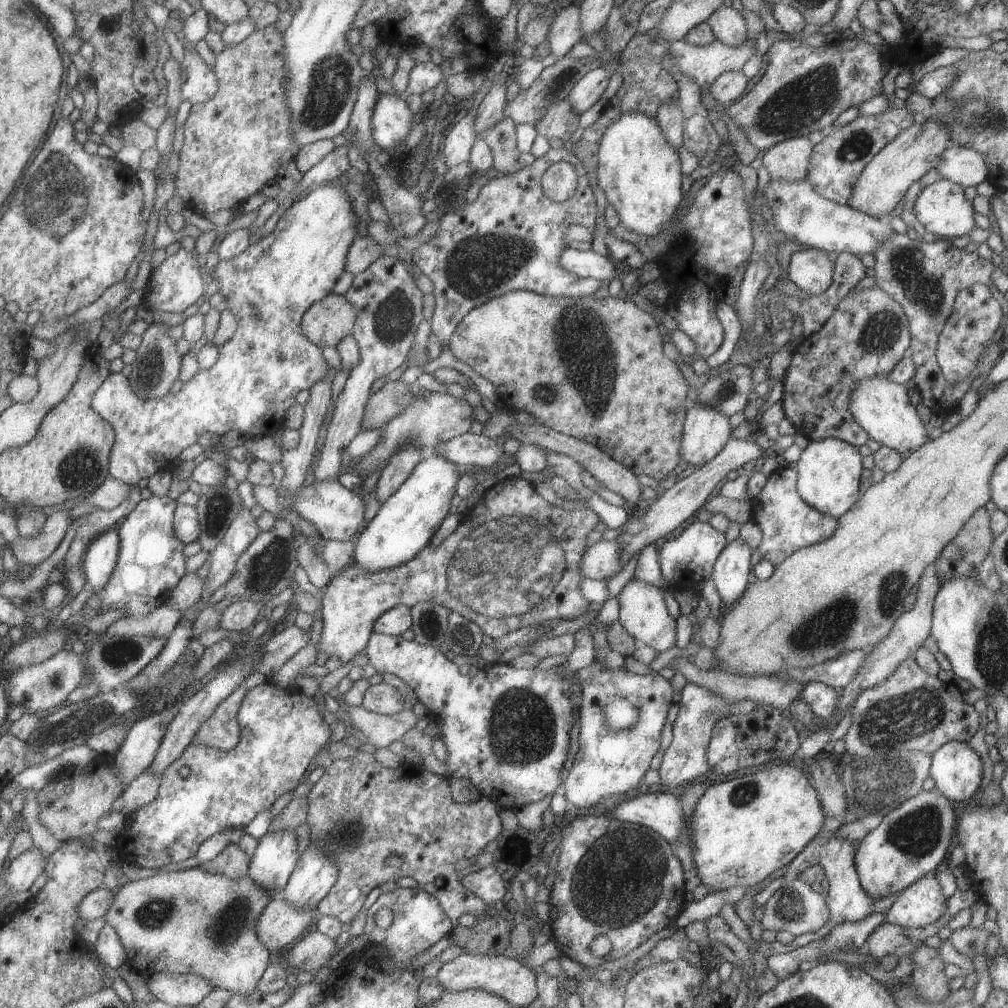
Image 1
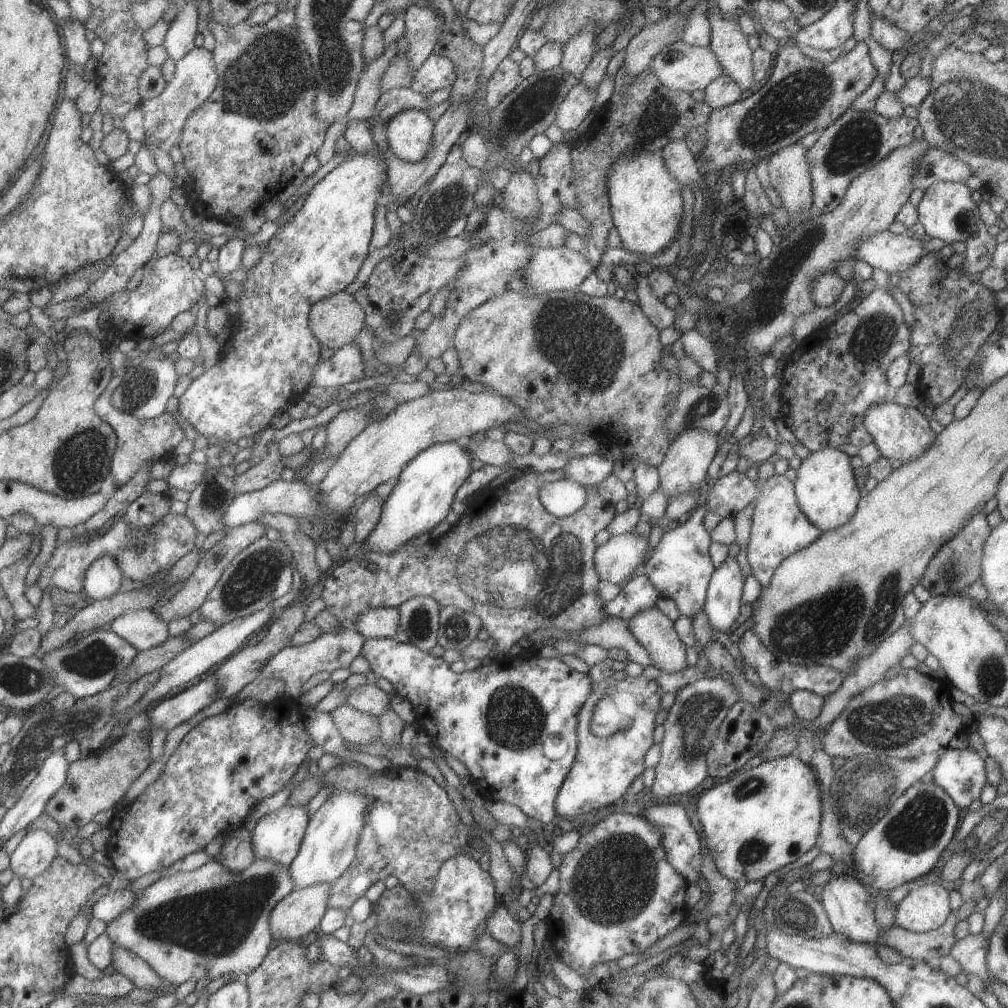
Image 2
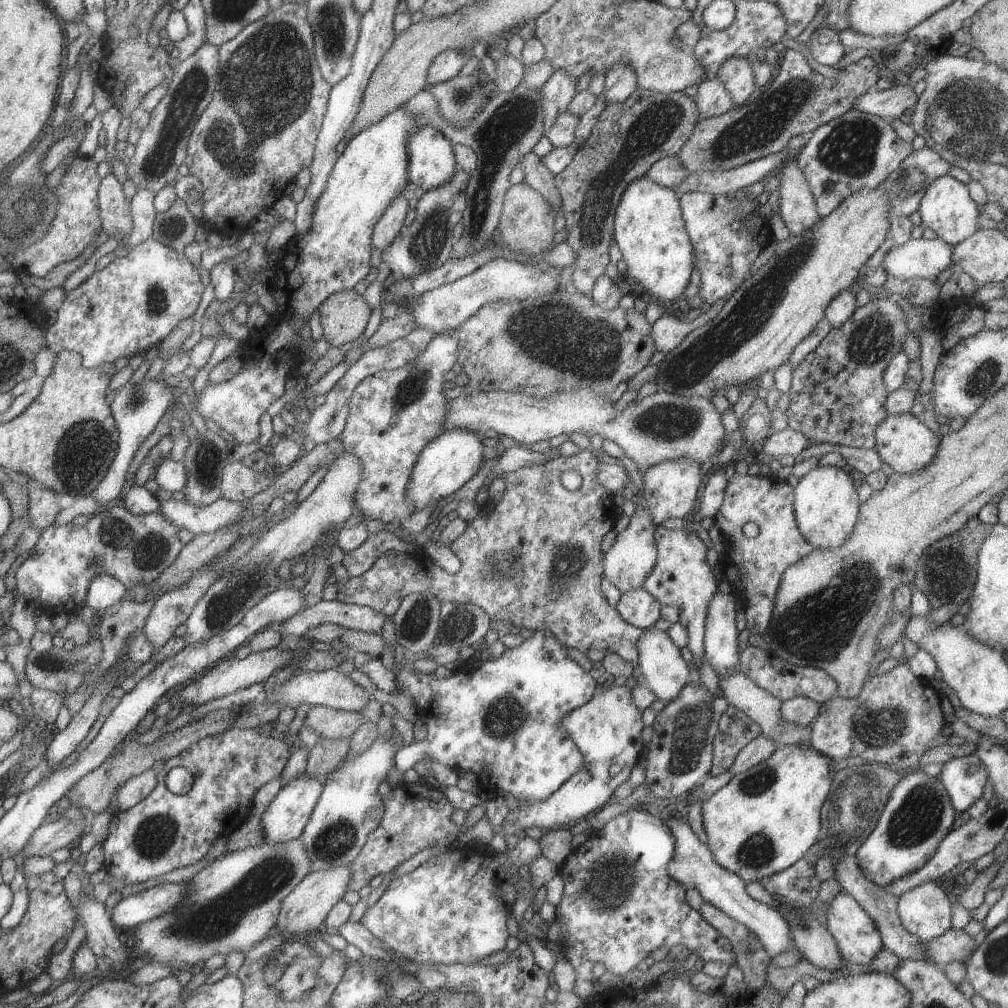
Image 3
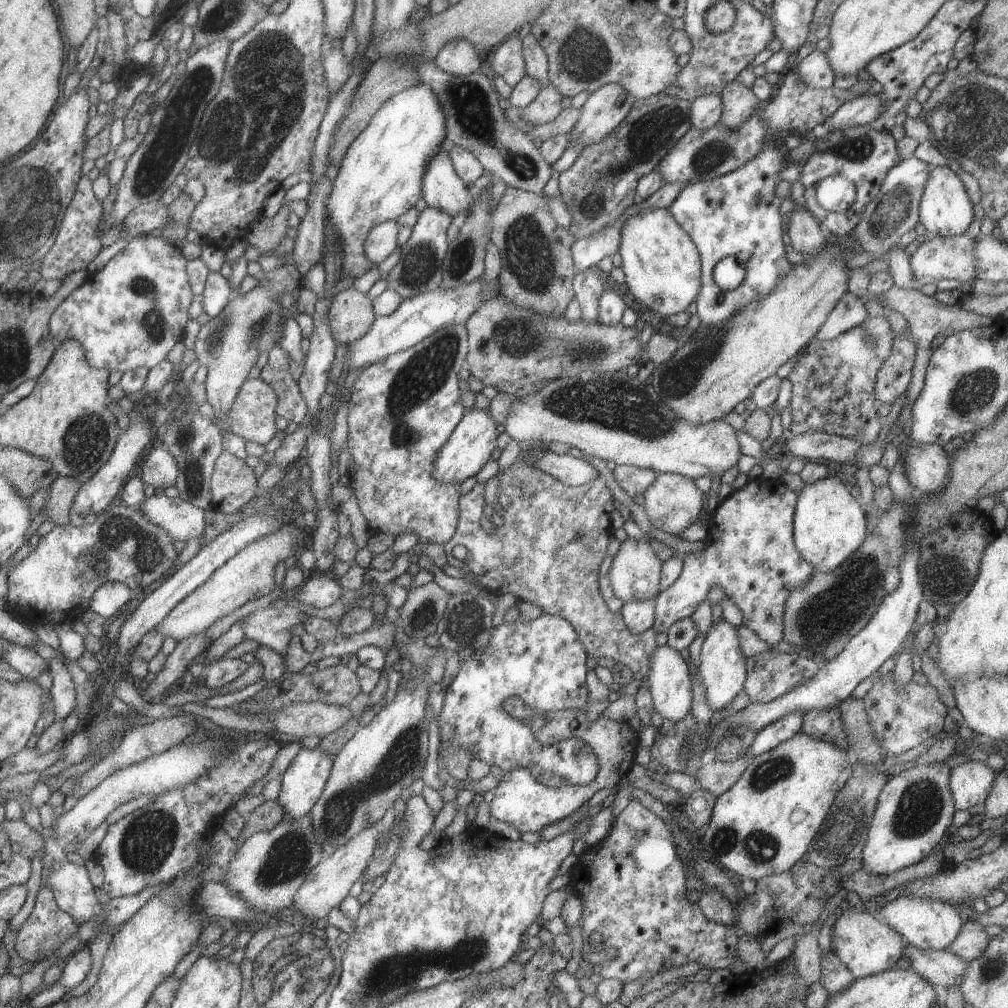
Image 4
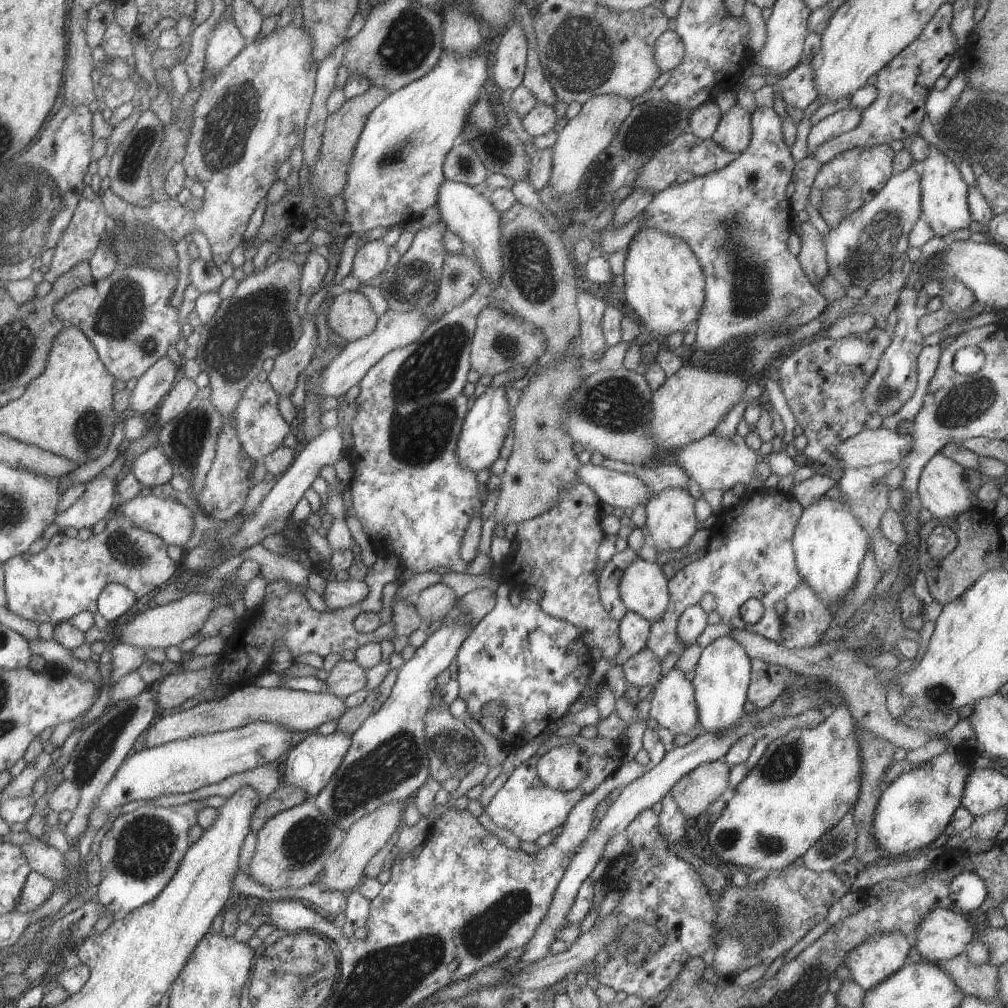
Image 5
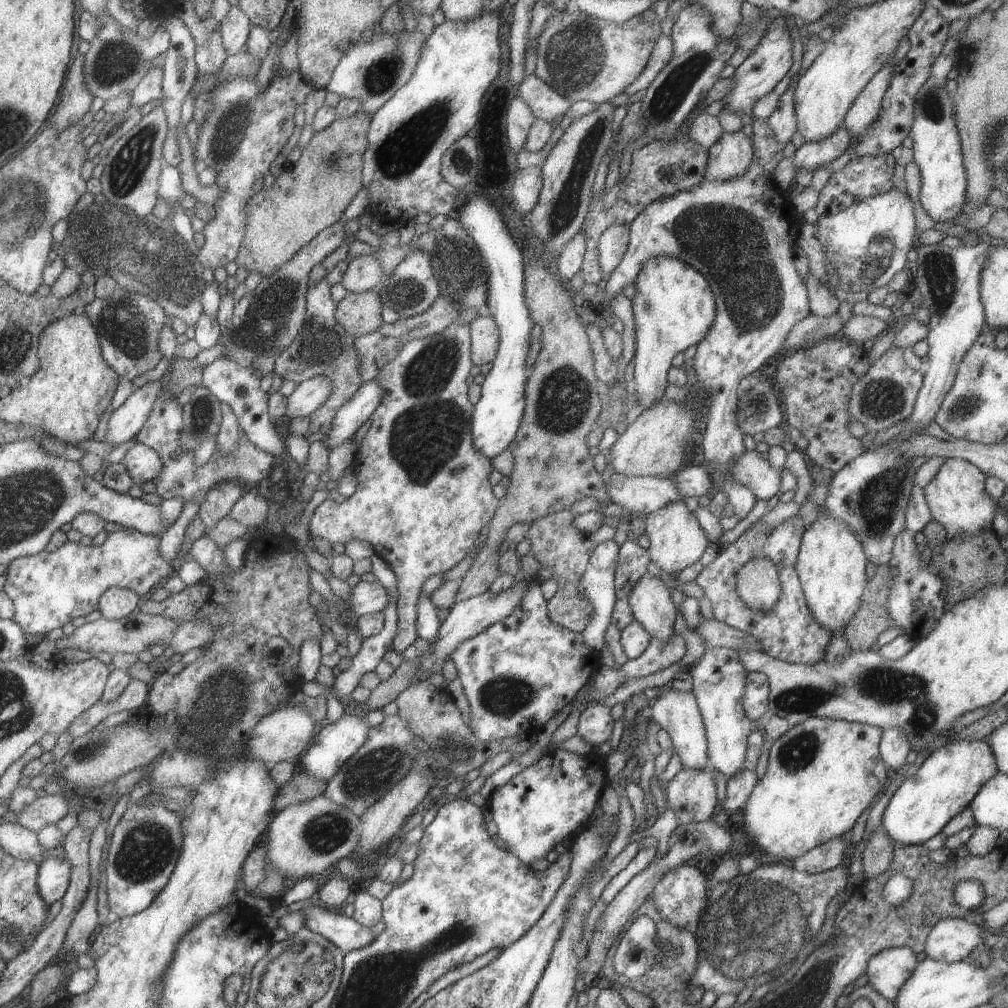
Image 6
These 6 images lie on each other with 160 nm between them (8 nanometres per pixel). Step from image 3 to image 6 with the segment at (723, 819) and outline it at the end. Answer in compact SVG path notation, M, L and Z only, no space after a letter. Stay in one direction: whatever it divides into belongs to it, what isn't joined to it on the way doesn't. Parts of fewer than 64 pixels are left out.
M810 717L797 726L789 727L785 734L773 741L768 752L767 770L765 770L765 774L757 780L755 787L751 790L751 794L749 794L749 798L747 798L747 802L743 804L743 810L741 810L741 828L743 828L743 832L749 836L751 844L755 844L755 846L759 848L759 851L756 852L756 854L753 852L753 855L759 858L760 861L771 861L773 859L783 858L793 861L795 858L799 858L799 856L806 854L809 850L812 850L819 844L840 837L848 830L851 830L857 818L859 818L863 810L869 806L871 799L875 795L880 795L884 790L883 785L886 781L885 774L888 768L883 763L878 750L881 732L881 729L867 724Z

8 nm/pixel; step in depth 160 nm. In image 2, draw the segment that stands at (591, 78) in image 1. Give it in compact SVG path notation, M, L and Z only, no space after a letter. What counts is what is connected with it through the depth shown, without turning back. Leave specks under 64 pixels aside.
M583 81L572 86L559 103L553 123L564 133L577 128L595 104L595 95L596 88L588 87Z

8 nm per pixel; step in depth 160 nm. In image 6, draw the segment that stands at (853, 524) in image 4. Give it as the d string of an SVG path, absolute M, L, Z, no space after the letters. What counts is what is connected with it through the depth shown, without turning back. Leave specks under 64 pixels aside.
M823 514L804 528L800 544L793 566L807 608L823 630L831 634L839 634L839 630L843 633L847 622L860 610L862 596L867 593L866 558L861 544L843 522Z

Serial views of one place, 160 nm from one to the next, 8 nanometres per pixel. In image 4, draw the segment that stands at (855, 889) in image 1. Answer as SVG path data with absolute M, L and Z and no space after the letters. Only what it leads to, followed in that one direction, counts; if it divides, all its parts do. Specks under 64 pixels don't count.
M853 906L841 911L831 930L832 951L855 979L893 968L894 962L902 955L902 946L905 942L902 936L874 915L857 910Z

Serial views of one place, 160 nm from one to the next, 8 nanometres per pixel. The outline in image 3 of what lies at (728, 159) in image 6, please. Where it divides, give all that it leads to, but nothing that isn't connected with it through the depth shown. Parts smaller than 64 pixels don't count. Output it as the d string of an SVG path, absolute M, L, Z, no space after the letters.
M725 57L719 64L717 77L728 90L735 107L743 104L756 88L750 62L745 57Z

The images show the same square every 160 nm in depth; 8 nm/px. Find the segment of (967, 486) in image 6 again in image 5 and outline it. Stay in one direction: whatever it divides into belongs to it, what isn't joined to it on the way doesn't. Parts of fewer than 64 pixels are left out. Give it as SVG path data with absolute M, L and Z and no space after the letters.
M935 453L927 460L918 476L918 495L920 506L927 508L933 517L942 519L960 515L964 510L974 507L971 504L971 496L967 490L963 468L952 459L945 457L942 453Z

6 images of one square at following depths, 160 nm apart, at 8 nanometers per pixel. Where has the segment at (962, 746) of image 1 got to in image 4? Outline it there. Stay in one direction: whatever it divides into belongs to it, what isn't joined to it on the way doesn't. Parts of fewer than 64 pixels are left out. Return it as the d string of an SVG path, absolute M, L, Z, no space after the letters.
M963 762L949 770L949 788L956 810L968 810L987 798L994 774L985 763Z

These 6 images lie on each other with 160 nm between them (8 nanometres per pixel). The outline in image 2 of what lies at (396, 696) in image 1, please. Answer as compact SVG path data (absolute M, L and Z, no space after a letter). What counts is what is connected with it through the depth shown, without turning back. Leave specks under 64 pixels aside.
M367 682L351 690L345 704L378 717L389 708L390 697L375 683Z

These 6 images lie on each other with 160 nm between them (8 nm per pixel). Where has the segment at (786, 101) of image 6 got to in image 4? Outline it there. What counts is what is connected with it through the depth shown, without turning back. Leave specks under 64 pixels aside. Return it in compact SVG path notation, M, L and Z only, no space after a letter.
M814 49L802 58L795 68L798 70L800 79L807 86L824 89L832 85L833 72L826 54L818 49Z

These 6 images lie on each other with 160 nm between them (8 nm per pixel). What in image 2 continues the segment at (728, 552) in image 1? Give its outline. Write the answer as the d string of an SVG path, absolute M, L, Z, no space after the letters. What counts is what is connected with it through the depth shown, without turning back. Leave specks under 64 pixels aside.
M735 557L727 558L710 574L702 608L712 629L730 634L735 619L745 610L741 603L744 577Z

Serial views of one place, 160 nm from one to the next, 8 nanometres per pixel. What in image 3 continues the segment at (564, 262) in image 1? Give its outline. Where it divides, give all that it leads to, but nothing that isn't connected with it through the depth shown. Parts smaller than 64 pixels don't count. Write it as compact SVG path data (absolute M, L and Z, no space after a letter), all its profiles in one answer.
M501 258L490 260L470 275L425 291L420 296L419 302L407 309L407 312L411 313L414 318L416 328L425 327L431 329L434 334L440 333L441 330L457 328L482 304L508 298L517 300L532 299L552 293L557 289L560 272L560 268L549 265L540 268L537 265L523 264L517 260L509 261Z

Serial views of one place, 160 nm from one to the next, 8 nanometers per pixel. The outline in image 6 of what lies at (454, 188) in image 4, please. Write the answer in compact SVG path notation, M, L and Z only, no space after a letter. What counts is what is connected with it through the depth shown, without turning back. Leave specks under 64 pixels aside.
M475 194L469 196L467 202L459 210L455 210L452 217L459 220L458 224L465 232L469 232L467 236L473 238L475 246L478 247L479 256L483 258L485 272L487 272L486 308L494 319L499 334L495 359L492 361L493 366L481 384L481 397L473 406L473 414L471 414L473 446L487 458L493 459L497 454L508 449L523 416L524 387L530 371L526 366L526 358L534 323L527 310L525 292L523 292L525 278L523 278L521 251L513 242L511 234L507 232L507 226L499 210L495 210L495 206L487 202L486 196Z

